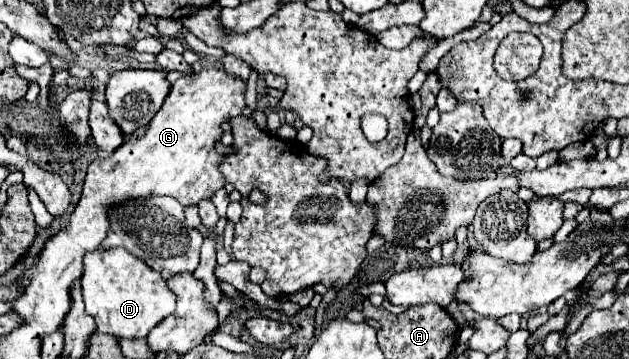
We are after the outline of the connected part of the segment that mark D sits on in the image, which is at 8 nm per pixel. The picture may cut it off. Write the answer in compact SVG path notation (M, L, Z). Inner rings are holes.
M98 249L84 255L82 291L86 311L94 317L96 329L116 337L148 337L152 327L174 313L174 295L168 291L166 281L144 261L130 255L126 249Z

